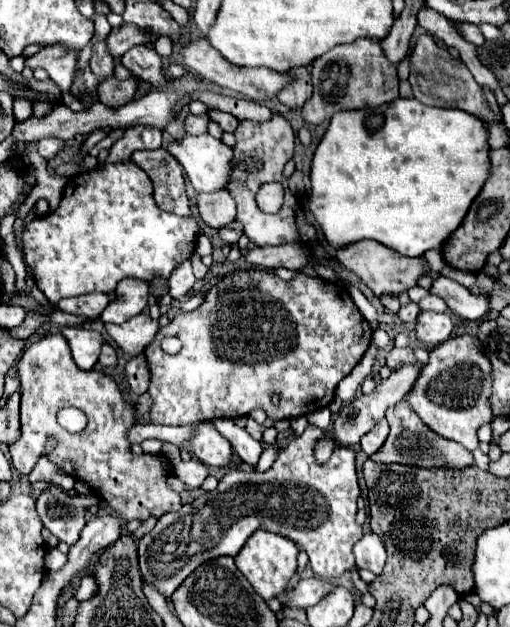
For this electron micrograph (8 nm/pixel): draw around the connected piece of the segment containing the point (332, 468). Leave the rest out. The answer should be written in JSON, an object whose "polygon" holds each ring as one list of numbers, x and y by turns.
{"polygon":[[310,424,302,436,296,436,288,442,286,448,278,452,278,458,268,472,228,470,214,492,204,492,192,504,184,504,180,510,164,514,158,524,138,542,138,558,144,580,152,584,162,596,170,598,174,590,206,560,214,560,220,556,236,556,244,546,246,538,258,528,266,528,268,532,280,534,304,548,308,552,314,574,322,578,338,578,344,572,352,570,352,546,362,538,362,526,356,522,356,500,360,496,360,488,356,482,354,450,346,447,336,448,336,454,332,454,332,458,324,466,316,466,316,462,312,462,312,446,322,436,324,431]]}

